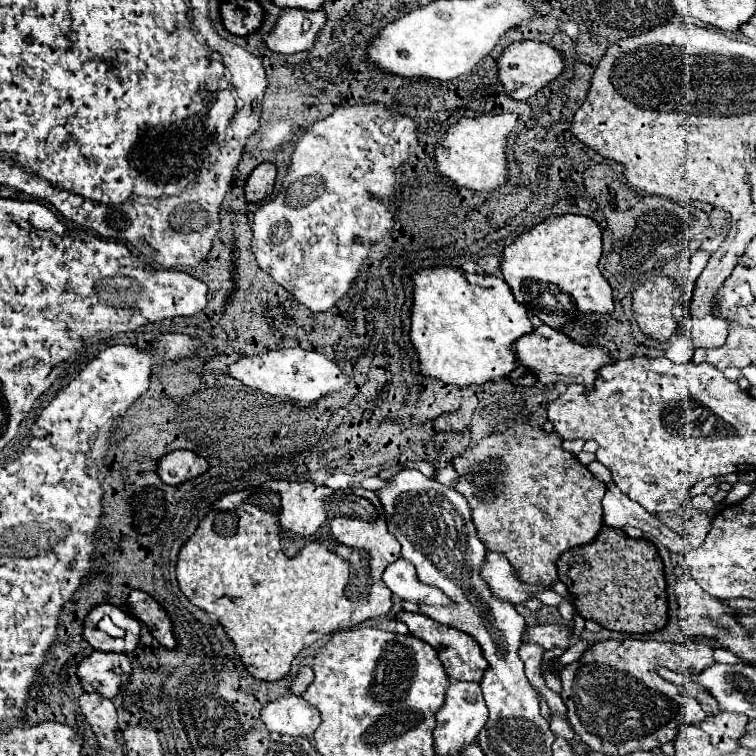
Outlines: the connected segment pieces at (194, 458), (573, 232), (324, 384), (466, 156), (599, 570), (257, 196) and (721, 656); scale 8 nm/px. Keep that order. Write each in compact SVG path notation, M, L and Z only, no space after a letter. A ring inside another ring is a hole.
M172 451L158 461L158 475L168 485L180 485L204 473L208 463L192 451Z
M556 215L548 217L538 225L532 225L524 233L520 233L510 245L502 251L504 261L500 263L500 271L504 275L504 281L510 285L514 297L528 309L528 313L534 313L542 323L560 329L564 323L570 321L570 313L612 313L612 289L608 281L602 277L598 269L598 261L602 255L602 231L598 223L594 223L590 217L582 215Z
M280 349L280 351L266 351L258 355L248 355L238 359L226 369L226 375L238 379L246 387L264 391L274 397L290 397L298 401L318 401L326 397L328 393L334 393L342 389L348 383L348 377L344 371L328 361L318 351L306 351L306 349Z
M514 113L500 115L480 115L474 119L462 117L456 125L450 125L442 135L440 143L434 147L434 169L436 175L446 177L458 187L492 191L508 179L508 163L506 163L506 139L508 133L518 125L518 117Z
M602 525L590 545L568 549L556 561L558 577L574 595L574 605L584 619L592 619L610 631L632 635L654 633L668 623L664 565L654 543L648 539L632 539L622 529ZM574 557L584 557L584 563L574 563Z
M260 163L248 175L246 185L244 185L244 195L248 203L264 201L274 189L274 179L276 179L276 167L272 163Z
M714 647L713 658L716 662L727 663L727 664L734 664L737 662L743 663L730 651L718 647Z

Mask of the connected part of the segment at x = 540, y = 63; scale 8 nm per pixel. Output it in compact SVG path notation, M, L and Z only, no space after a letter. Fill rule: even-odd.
M520 41L520 43L508 45L500 53L500 57L496 59L496 67L498 67L498 81L502 83L504 95L508 95L510 99L528 99L562 73L564 61L562 61L562 55L548 43Z

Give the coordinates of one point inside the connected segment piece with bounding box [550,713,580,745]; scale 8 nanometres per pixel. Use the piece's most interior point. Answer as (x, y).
(561, 727)

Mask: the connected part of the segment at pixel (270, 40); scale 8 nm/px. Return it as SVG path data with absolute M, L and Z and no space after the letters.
M288 9L282 11L274 29L262 37L264 45L282 55L292 55L306 51L314 45L314 39L324 25L326 15L322 9L318 11L300 11Z

